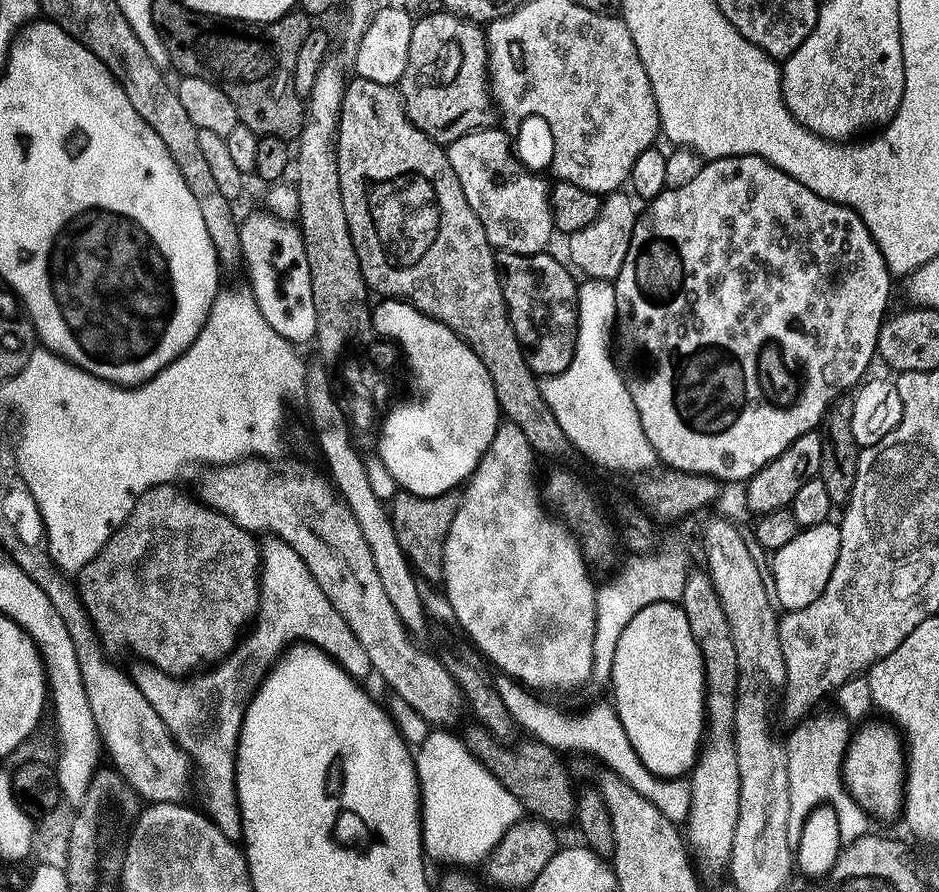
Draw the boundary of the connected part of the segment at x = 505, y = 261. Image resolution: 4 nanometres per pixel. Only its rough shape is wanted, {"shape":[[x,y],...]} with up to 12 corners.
{"shape":[[548,250],[496,252],[511,328],[540,378],[568,368],[578,280]]}

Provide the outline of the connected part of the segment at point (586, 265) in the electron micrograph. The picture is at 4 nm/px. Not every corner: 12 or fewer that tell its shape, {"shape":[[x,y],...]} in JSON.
{"shape":[[627,191],[601,199],[598,218],[567,237],[577,273],[615,281],[638,215]]}

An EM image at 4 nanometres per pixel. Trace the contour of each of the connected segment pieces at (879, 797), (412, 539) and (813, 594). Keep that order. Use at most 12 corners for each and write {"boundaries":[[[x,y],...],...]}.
{"boundaries":[[[861,723],[844,784],[873,817],[904,806],[906,744],[891,723]],[[460,496],[390,504],[398,546],[421,577],[444,575],[444,543]],[[839,527],[797,531],[775,549],[781,609],[810,606],[830,582]]]}

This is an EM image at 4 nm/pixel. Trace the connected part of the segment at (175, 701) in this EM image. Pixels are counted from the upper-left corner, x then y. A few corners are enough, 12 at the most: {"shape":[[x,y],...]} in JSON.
{"shape":[[260,544],[260,604],[223,660],[131,680],[200,775],[233,842],[240,727],[289,646],[372,672],[298,550]]}

